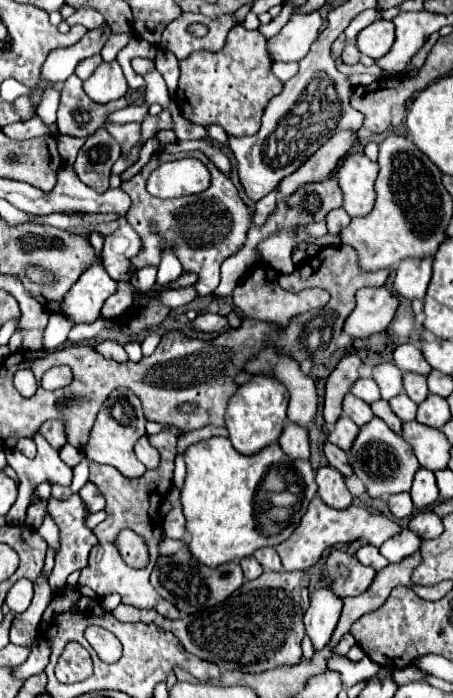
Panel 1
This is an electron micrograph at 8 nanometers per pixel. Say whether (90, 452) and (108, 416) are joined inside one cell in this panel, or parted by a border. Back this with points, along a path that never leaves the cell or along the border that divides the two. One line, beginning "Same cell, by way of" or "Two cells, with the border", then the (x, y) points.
Same cell, by way of (106, 434)

